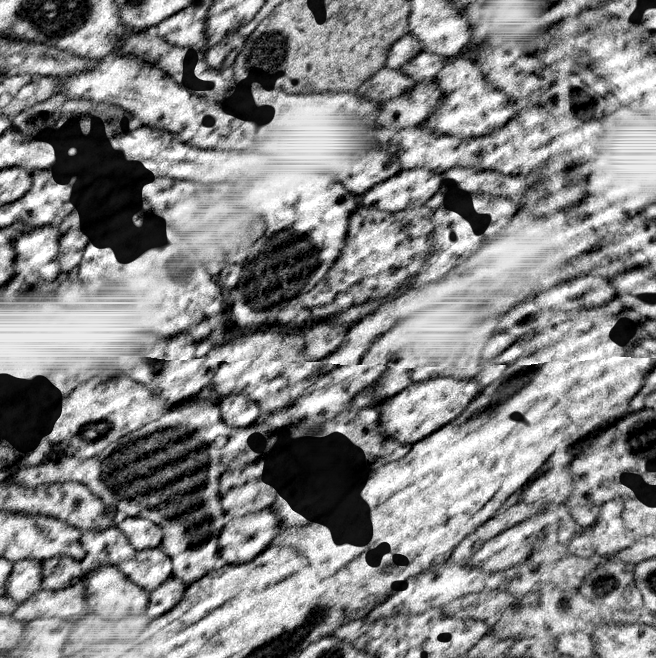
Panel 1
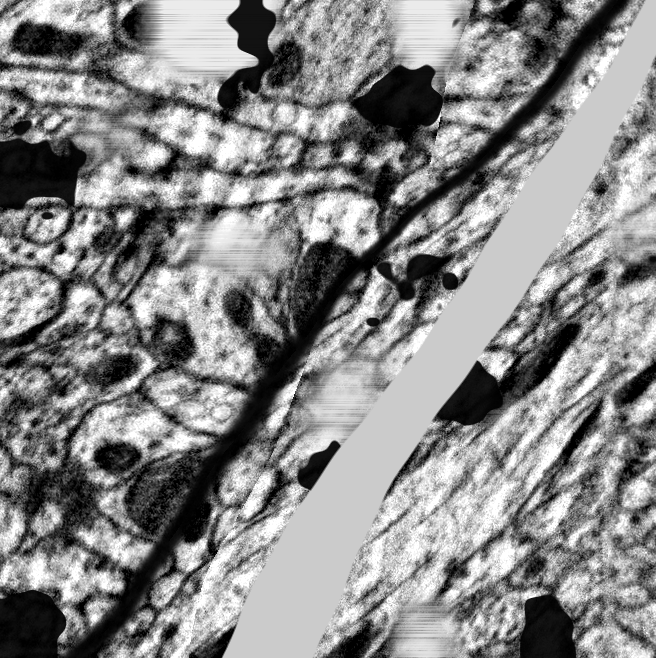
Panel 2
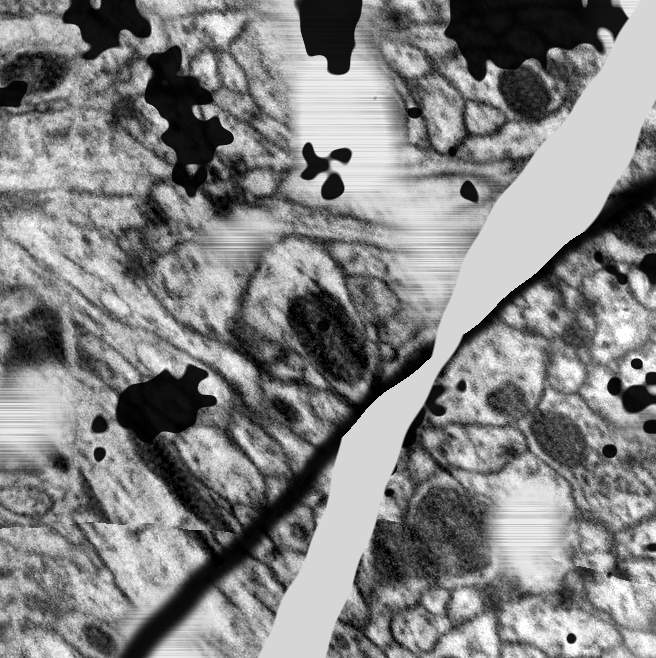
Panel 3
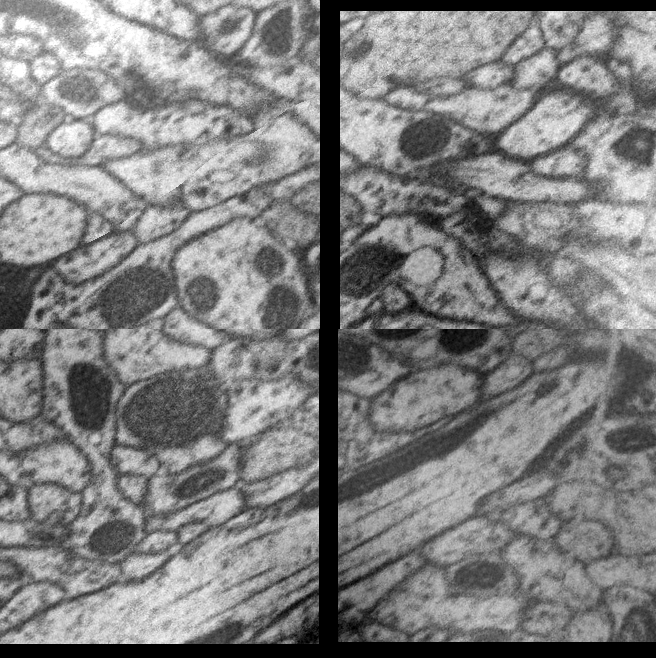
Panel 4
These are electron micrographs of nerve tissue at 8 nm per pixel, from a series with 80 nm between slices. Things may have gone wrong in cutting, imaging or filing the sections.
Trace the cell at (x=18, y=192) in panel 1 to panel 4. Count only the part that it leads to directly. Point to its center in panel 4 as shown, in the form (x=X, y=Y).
(x=70, y=140)

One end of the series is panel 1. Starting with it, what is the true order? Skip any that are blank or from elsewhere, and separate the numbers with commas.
1, 2, 3, 4

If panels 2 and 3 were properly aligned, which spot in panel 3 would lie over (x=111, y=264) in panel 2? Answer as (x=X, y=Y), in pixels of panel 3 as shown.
(x=586, y=328)

